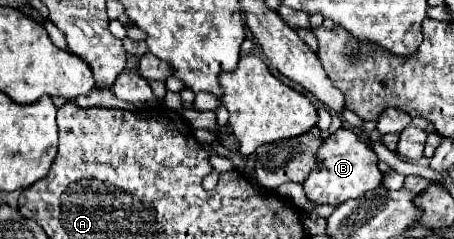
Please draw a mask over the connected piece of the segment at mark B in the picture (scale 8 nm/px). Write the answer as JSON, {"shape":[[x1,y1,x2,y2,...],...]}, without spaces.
{"shape":[[339,128,335,134,323,140,317,152,317,160,319,160,319,170,313,168,313,172,309,172,307,180,301,184,307,198,313,204,341,206,351,198,359,198,365,192,375,190,383,180,383,174,377,168,377,160,379,160,377,154,371,150,367,142,363,142,353,130,347,128]]}

